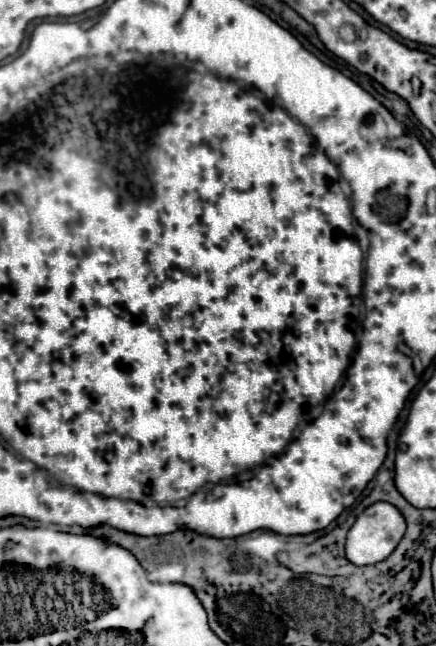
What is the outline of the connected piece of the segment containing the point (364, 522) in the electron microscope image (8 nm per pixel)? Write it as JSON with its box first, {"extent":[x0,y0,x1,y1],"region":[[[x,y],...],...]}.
{"extent":[345,501,405,565],"region":[[[385,501],[373,503],[357,517],[355,525],[347,533],[347,543],[345,543],[347,559],[353,565],[375,565],[387,559],[395,551],[395,545],[401,541],[403,533],[405,533],[405,519],[399,513],[399,509]]]}

